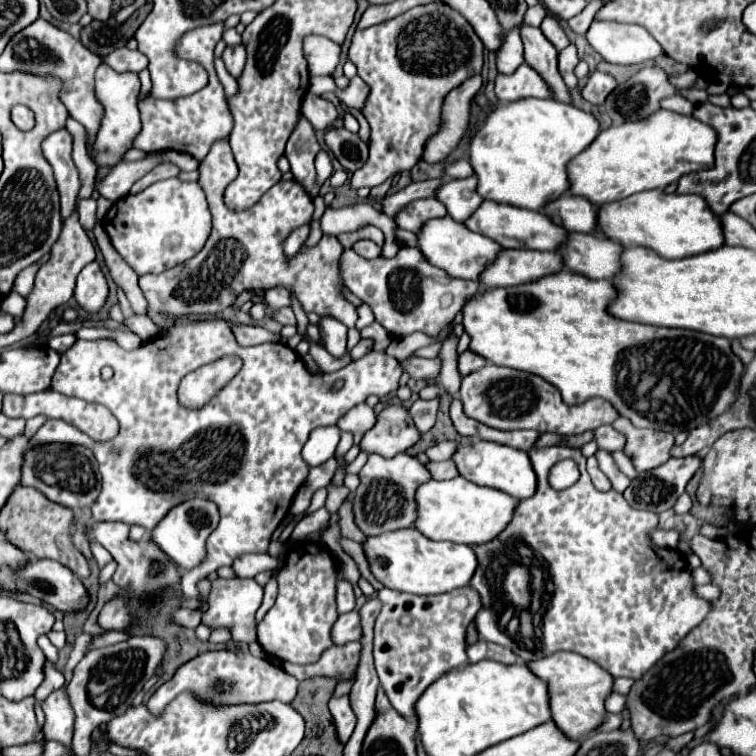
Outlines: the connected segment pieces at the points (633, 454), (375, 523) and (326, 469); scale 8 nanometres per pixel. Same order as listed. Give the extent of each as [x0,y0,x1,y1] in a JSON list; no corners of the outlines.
[[612,417,674,471],[354,453,430,537],[296,457,336,503]]

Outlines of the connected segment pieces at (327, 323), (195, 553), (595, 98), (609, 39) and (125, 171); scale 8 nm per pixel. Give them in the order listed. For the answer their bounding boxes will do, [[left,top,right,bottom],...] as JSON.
[[316,317,348,357],[150,499,218,571],[582,71,616,105],[586,21,664,65],[96,153,158,202]]

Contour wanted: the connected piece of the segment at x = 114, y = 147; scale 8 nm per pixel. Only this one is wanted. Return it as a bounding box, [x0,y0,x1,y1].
[92,63,140,165]

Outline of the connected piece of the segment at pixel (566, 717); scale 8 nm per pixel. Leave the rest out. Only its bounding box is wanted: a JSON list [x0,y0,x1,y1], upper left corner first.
[528,651,614,741]

